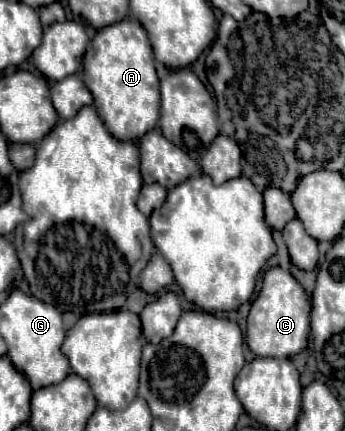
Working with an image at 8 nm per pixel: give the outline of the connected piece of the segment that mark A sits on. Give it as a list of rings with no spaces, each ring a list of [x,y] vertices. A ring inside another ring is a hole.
[[[124,19],[96,33],[84,55],[82,81],[94,95],[98,115],[118,141],[138,141],[144,133],[156,127],[160,111],[160,85],[148,35],[138,21]]]

